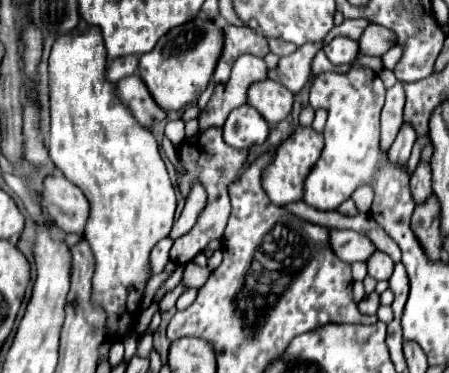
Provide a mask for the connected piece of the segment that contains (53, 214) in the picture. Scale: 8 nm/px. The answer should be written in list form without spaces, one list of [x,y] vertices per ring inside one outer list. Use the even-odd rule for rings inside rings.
[[[50,174],[44,178],[42,210],[62,230],[82,234],[90,208],[78,186],[68,182],[62,174]]]

